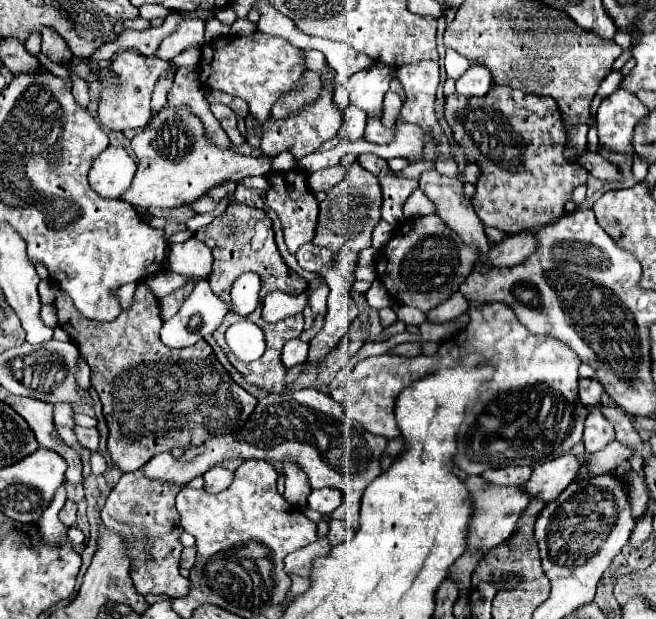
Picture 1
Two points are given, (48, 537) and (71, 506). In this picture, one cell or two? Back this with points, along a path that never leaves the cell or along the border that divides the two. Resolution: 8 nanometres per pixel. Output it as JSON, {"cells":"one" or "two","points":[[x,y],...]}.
{"cells":"two","points":[[67,499],[63,508],[59,511],[58,518],[68,528]]}

